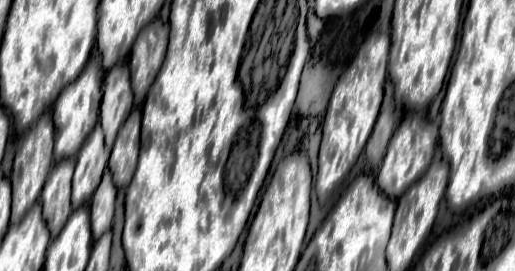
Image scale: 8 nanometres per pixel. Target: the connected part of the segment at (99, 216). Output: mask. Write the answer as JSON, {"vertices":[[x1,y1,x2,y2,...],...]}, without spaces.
{"vertices":[[107,169,107,173,103,173,103,181,99,183,99,189,95,189,95,197,91,197,91,205,89,205,93,239,97,239,99,235,103,235,105,231,111,229,113,211,115,211,115,195,117,195,117,189,113,185,111,171]]}

